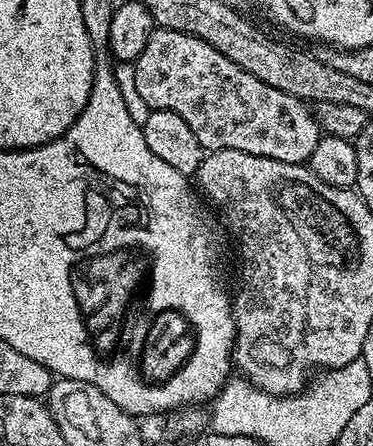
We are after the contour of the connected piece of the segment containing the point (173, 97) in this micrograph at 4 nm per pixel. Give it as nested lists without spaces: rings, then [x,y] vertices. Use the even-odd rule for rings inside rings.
[[[154,27],[143,54],[139,54],[132,65],[143,102],[147,102],[150,110],[171,110],[179,114],[179,118],[191,126],[206,153],[243,150],[243,154],[259,154],[288,164],[305,164],[311,154],[315,154],[315,146],[319,146],[323,133],[306,101],[283,94],[283,90],[275,90],[275,86],[267,86],[267,82],[259,82],[255,74],[247,74],[247,70],[235,66],[231,58],[223,58],[223,54],[219,54],[215,46],[207,46],[203,38],[195,38],[179,30]]]

